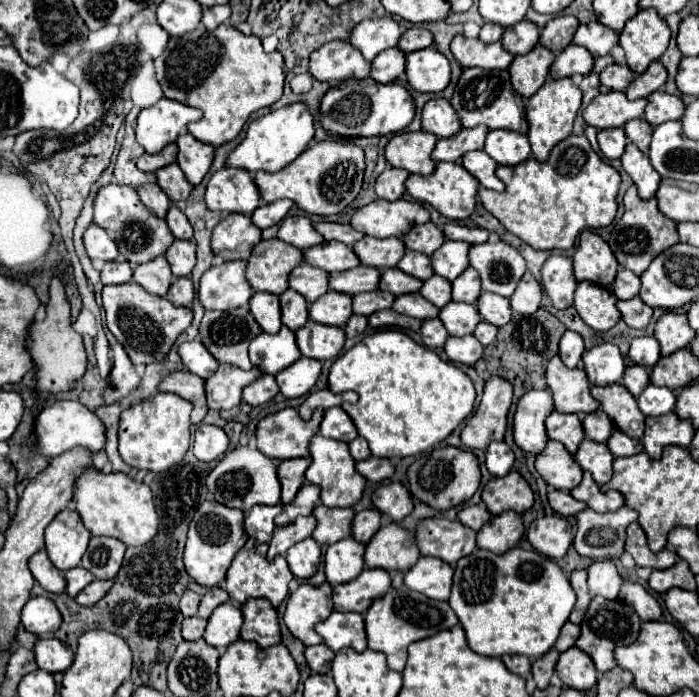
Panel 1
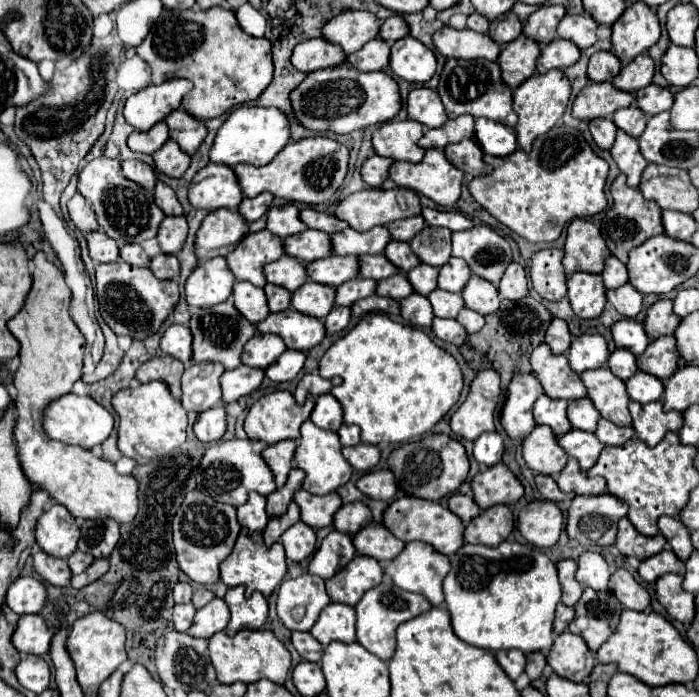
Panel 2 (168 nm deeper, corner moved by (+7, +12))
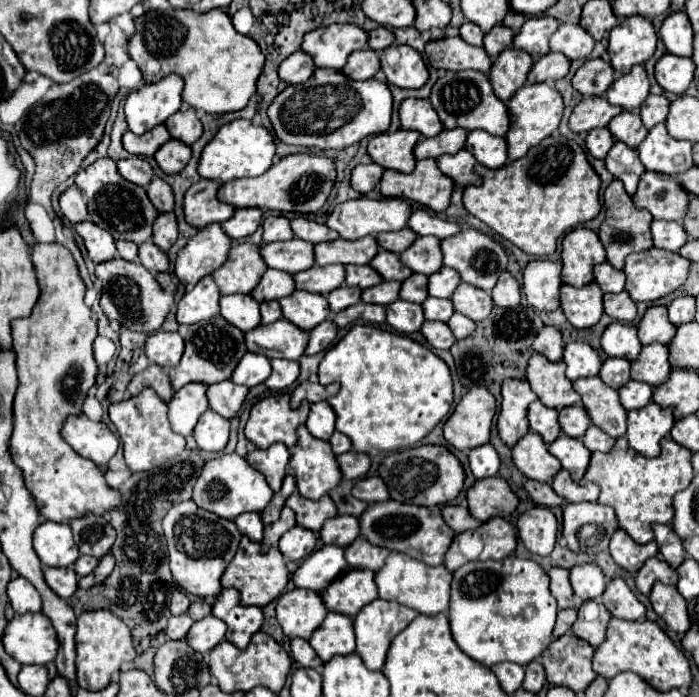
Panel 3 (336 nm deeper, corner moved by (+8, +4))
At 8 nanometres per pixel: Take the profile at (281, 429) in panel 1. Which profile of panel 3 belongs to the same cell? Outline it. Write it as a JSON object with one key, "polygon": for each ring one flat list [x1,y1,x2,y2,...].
{"polygon":[[268,396,256,402,250,410,244,434,258,448,268,448,274,442,286,444,290,450,296,446,296,428,306,422,308,404,304,402,298,410,290,408,290,396]]}

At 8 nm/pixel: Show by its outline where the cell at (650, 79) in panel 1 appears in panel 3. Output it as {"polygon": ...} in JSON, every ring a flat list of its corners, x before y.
{"polygon":[[634,66,628,74,614,80,614,84,606,90,606,100,614,106,622,106,624,110,640,108,650,90,650,82,644,66]]}

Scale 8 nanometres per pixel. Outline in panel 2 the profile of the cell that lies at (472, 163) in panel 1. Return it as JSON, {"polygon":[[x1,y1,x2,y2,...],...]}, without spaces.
{"polygon":[[463,140,457,144,447,144,445,154,447,154,449,162,455,168,463,170,465,174,483,176,483,174,489,174,493,170,491,166,487,166,483,162,483,150,479,148,479,144,475,140]]}

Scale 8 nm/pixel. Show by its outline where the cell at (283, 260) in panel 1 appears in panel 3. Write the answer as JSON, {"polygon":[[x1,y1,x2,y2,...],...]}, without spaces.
{"polygon":[[244,242,230,248,226,262,212,272,212,278,220,294,250,294,264,272,266,264,262,262,260,248]]}

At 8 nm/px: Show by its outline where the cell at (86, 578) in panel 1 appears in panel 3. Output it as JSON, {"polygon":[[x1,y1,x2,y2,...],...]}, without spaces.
{"polygon":[[80,556,76,562,74,562,74,570,76,570,76,574,78,576,86,576,86,574,90,574,96,566,98,566,98,558,94,558,94,556]]}

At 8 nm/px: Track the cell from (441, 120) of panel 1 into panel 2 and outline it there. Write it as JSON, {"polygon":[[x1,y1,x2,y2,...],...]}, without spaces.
{"polygon":[[415,88,409,94,409,118,421,122,427,128,439,128,447,122,439,94,431,88]]}

